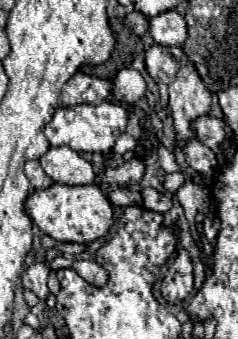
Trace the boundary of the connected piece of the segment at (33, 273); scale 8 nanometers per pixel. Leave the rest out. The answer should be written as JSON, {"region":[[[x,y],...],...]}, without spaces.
{"region":[[[36,262],[32,266],[28,266],[22,274],[22,284],[26,290],[32,290],[40,300],[44,300],[50,292],[46,286],[46,278],[48,278],[48,264],[46,262]]]}

